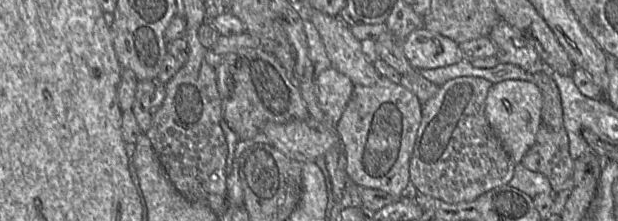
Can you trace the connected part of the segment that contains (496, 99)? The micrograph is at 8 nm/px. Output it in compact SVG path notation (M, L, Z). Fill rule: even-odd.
M510 79L490 88L485 106L485 116L504 150L516 163L533 145L542 122L543 96L539 87L530 81Z

